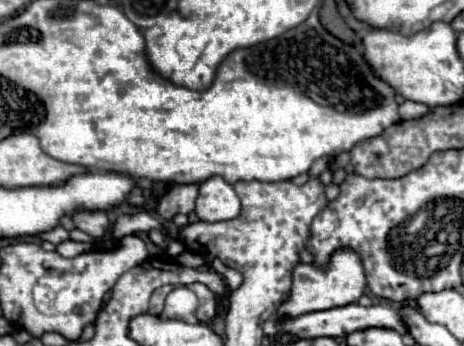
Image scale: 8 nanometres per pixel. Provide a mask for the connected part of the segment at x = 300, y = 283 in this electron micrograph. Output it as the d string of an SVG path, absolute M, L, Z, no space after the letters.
M338 248L332 252L330 260L324 266L314 266L314 264L298 264L294 268L294 282L292 282L292 294L290 298L278 308L278 316L302 316L306 312L316 312L316 310L328 310L336 306L346 306L356 302L366 288L366 274L362 266L362 258L358 252L352 248Z

